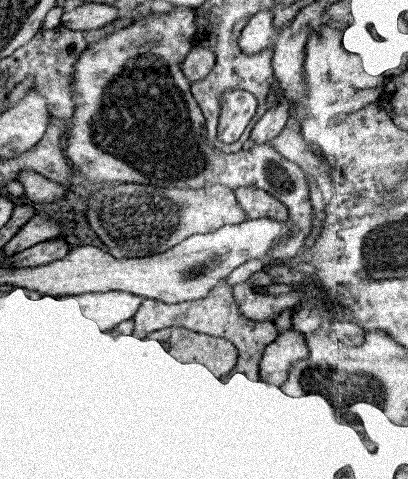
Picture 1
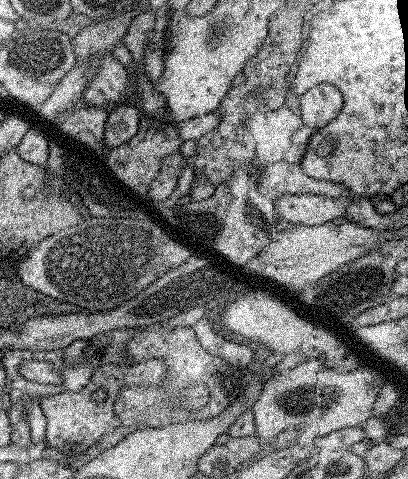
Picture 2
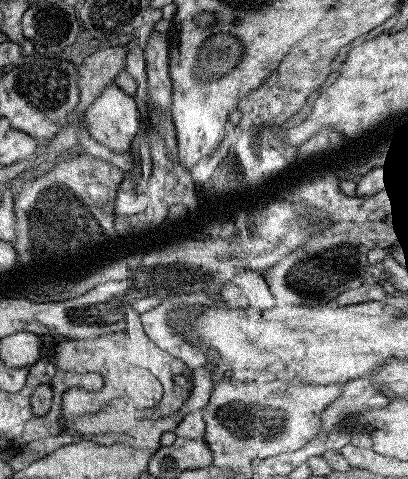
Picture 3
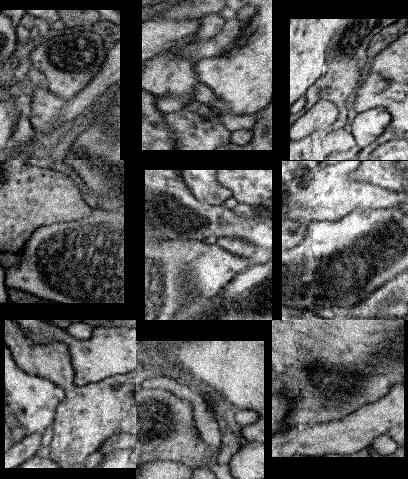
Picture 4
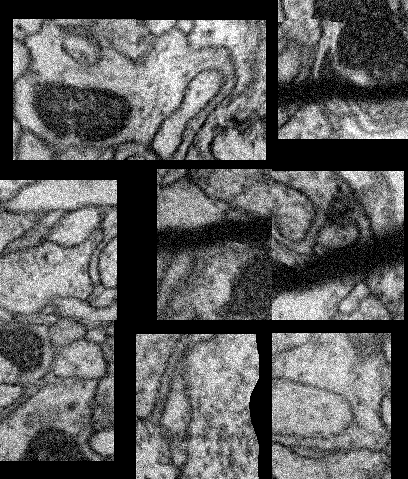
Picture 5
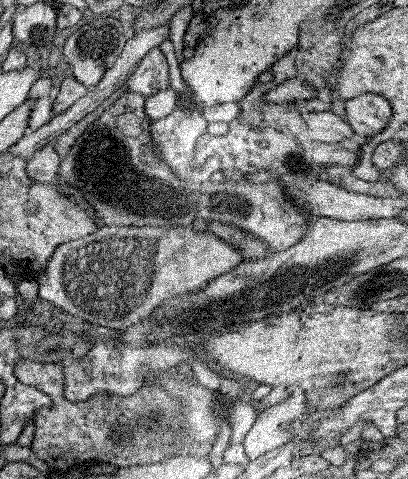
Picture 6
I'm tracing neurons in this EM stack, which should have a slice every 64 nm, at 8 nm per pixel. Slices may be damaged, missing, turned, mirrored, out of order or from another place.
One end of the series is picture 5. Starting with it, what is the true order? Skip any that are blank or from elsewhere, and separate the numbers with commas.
5, 1, 3, 2, 6, 4

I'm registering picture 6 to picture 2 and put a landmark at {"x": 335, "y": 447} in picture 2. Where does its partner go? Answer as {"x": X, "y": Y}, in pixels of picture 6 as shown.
{"x": 310, "y": 474}

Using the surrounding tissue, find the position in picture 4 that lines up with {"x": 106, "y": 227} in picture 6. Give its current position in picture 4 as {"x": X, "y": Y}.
{"x": 94, "y": 211}

